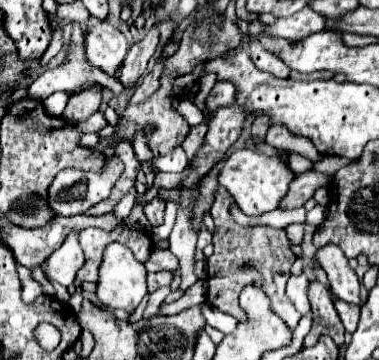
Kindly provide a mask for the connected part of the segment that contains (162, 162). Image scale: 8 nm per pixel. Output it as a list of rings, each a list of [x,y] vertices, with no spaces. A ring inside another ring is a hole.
[[[175,146],[171,152],[153,158],[153,166],[161,172],[183,172],[187,164],[189,164],[189,158],[183,146]]]

